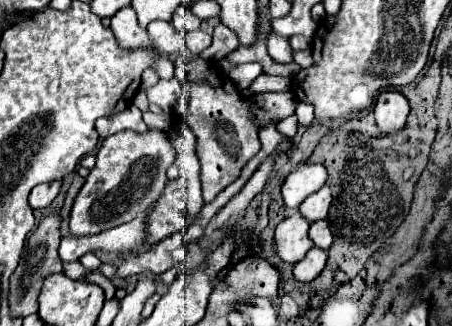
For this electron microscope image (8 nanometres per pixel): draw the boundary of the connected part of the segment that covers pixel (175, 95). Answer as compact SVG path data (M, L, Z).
M176 77L168 79L168 81L158 81L150 89L146 89L146 95L148 95L150 103L156 103L164 111L168 111L170 105L180 99L180 95L182 95L182 83L178 83Z

